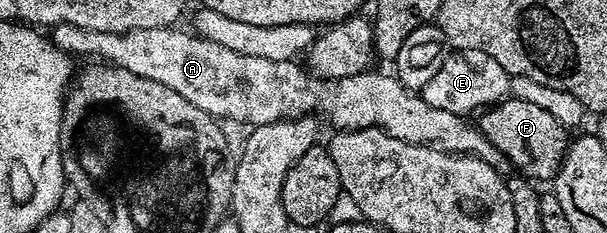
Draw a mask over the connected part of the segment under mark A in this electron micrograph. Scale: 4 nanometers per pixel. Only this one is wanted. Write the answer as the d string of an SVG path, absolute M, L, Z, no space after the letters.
M58 24L51 29L50 39L55 48L73 58L94 56L90 58L160 82L182 94L206 115L221 121L237 120L240 124L257 126L276 120L304 118L309 114L328 116L336 130L357 132L359 128L379 128L402 142L426 144L441 148L444 152L455 152L458 156L476 156L498 173L509 171L508 160L479 132L475 123L458 114L450 114L450 110L430 106L419 91L402 86L395 75L383 76L380 72L369 70L341 80L321 80L311 71L303 67L300 69L295 59L271 61L268 58L248 57L217 42L201 39L191 31L179 32L178 29L173 26L130 32L99 32Z

